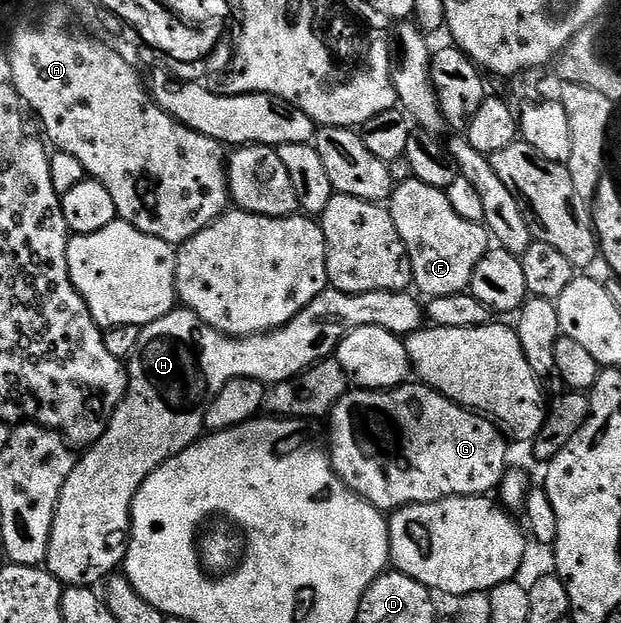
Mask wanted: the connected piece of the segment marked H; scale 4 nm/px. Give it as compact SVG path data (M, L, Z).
M326 288L319 296L315 296L315 300L311 300L309 306L303 308L303 312L299 312L299 316L295 316L295 320L291 320L286 326L281 326L277 330L268 330L266 334L250 334L248 338L235 338L228 334L222 334L215 327L205 323L195 312L184 308L175 308L167 316L150 322L148 326L142 329L141 349L137 351L135 357L132 359L131 365L128 367L129 387L123 396L123 400L117 405L113 415L110 416L103 436L99 436L99 440L82 453L85 454L82 458L80 455L74 461L71 476L67 476L67 484L63 484L63 492L59 492L59 504L55 508L55 524L51 524L51 544L47 548L47 556L44 560L44 565L47 567L49 573L54 574L61 581L62 587L87 586L93 588L98 584L104 583L124 563L125 554L129 550L129 535L133 532L133 501L139 492L139 488L143 484L143 480L147 480L147 476L151 476L151 472L155 472L155 468L159 468L166 460L174 458L176 454L183 452L188 446L193 445L198 438L202 437L203 431L205 430L205 410L211 404L211 400L215 400L215 396L219 396L219 392L223 392L223 384L227 384L233 378L254 378L266 384L291 380L295 375L304 372L304 370L310 370L317 362L324 362L326 358L330 357L336 351L337 345L355 328L378 326L379 328L387 328L387 332L391 332L392 334L402 336L411 335L416 330L422 329L423 326L422 303L420 306L411 295L412 293L404 290L344 294L338 290Z

